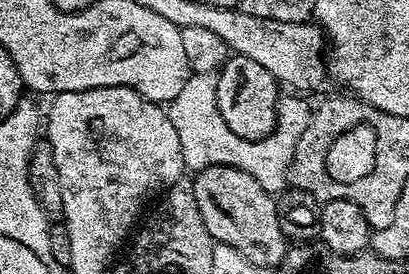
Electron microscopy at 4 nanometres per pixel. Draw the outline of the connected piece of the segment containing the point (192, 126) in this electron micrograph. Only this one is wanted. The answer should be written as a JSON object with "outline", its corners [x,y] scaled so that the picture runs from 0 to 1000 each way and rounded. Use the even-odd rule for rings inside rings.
{"outline":[[[477,266],[460,281],[452,318],[443,318],[443,347],[425,354],[406,387],[413,434],[433,478],[433,507],[443,507],[443,566],[447,569],[450,606],[460,620],[469,617],[469,624],[509,617],[523,602],[579,609],[589,624],[619,639],[619,653],[628,653],[628,668],[638,668],[638,682],[648,701],[665,712],[694,701],[697,679],[707,661],[711,584],[721,562],[721,540],[746,478],[746,464],[756,464],[756,449],[760,445],[765,398],[763,387],[751,387],[751,369],[741,358],[748,350],[685,350],[672,394],[672,474],[655,500],[641,500],[636,515],[604,515],[597,500],[582,500],[570,478],[560,478],[550,434],[531,391],[531,310],[533,277],[526,266]]]}

